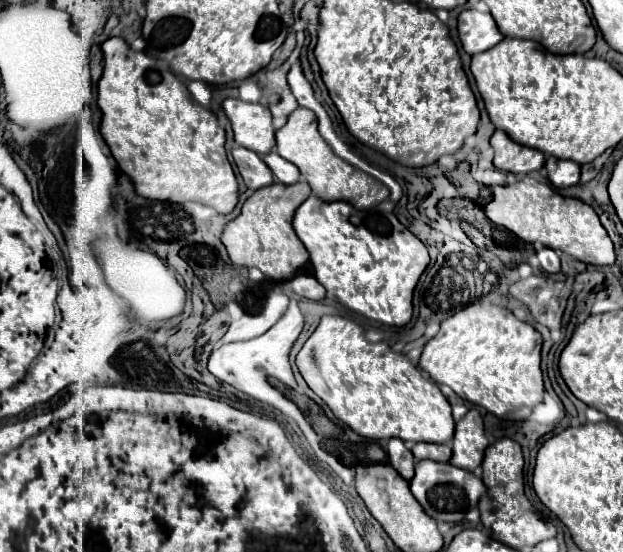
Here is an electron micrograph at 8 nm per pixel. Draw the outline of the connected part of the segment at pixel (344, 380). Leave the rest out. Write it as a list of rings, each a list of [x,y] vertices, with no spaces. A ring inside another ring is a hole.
[[[324,315],[306,339],[300,353],[296,355],[296,367],[308,387],[330,407],[330,411],[346,423],[352,431],[368,439],[406,439],[406,441],[430,441],[448,443],[454,435],[452,409],[446,397],[440,393],[432,379],[426,379],[422,371],[408,361],[404,353],[394,353],[386,343],[368,343],[360,325],[350,319]]]

